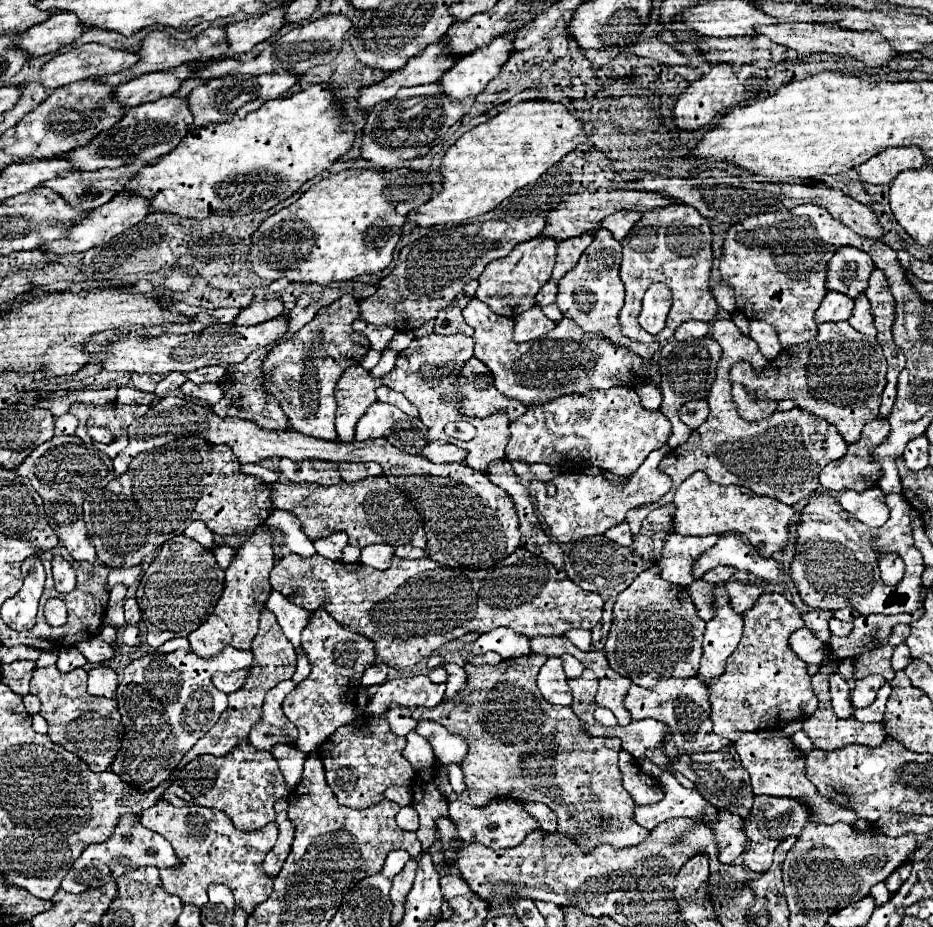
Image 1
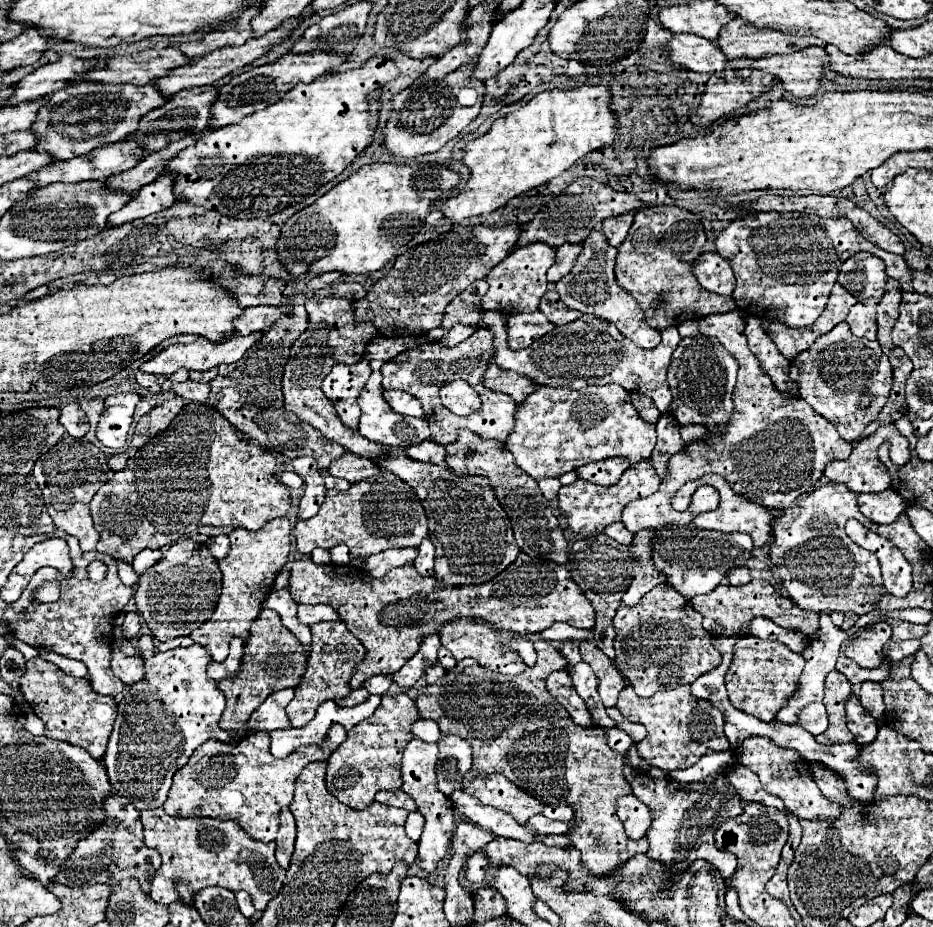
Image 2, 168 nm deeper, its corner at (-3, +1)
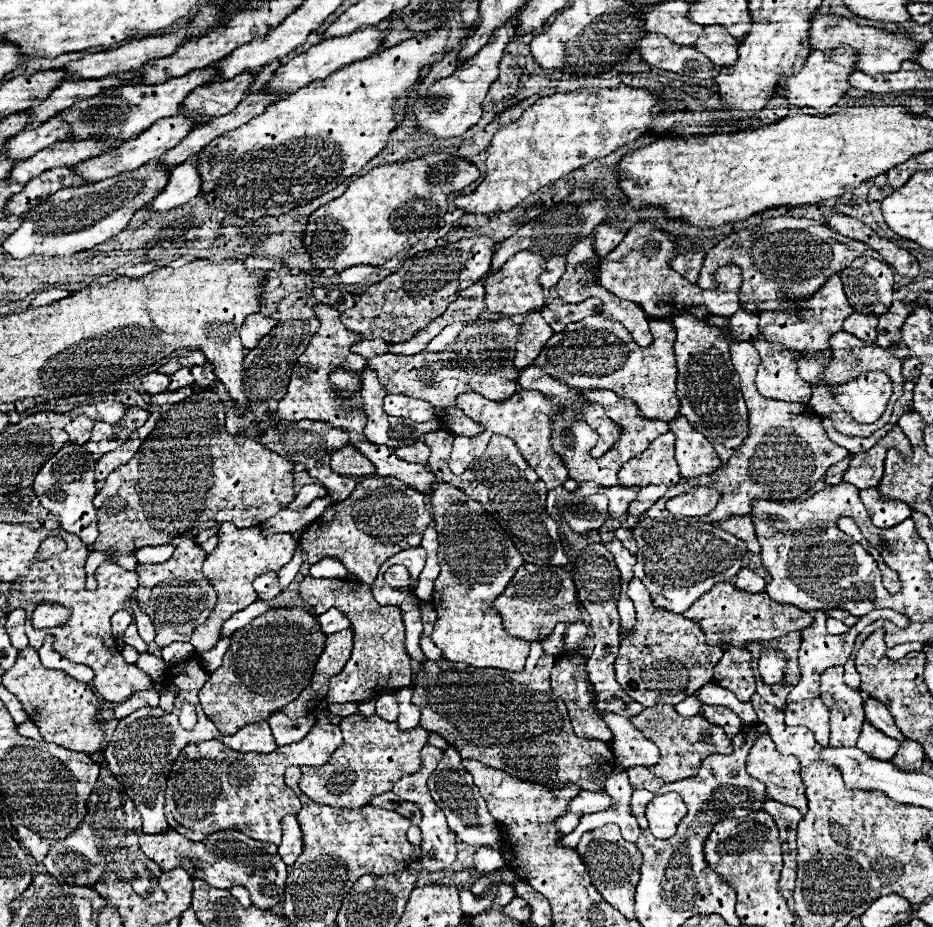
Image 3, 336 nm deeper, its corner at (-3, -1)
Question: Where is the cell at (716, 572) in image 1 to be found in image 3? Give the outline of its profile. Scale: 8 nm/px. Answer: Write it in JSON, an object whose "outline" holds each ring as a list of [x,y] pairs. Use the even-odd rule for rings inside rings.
{"outline":[[[744,567],[738,571],[736,575],[736,587],[742,589],[742,591],[748,591],[748,593],[758,593],[758,591],[764,591],[764,579],[758,577],[752,569]]]}

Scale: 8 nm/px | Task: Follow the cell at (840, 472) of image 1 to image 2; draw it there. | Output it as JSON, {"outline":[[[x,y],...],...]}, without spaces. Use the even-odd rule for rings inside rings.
{"outline":[[[884,425],[884,427],[878,427],[878,431],[874,435],[870,435],[868,439],[862,439],[860,443],[856,443],[852,453],[850,453],[850,457],[846,461],[832,461],[832,463],[828,463],[824,475],[830,481],[838,481],[838,483],[848,485],[854,493],[876,493],[876,491],[888,489],[890,487],[890,475],[888,475],[888,469],[878,459],[878,447],[884,441],[898,441],[898,445],[900,445],[900,465],[910,459],[910,447],[908,447],[906,437],[894,425]]]}

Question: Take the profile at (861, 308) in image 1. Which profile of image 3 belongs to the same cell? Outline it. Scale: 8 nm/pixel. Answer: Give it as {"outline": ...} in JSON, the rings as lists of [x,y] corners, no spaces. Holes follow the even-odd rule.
{"outline":[[[852,313],[850,317],[844,319],[844,331],[852,333],[854,337],[862,341],[876,341],[876,325],[878,317],[876,315],[864,315],[864,313]]]}

